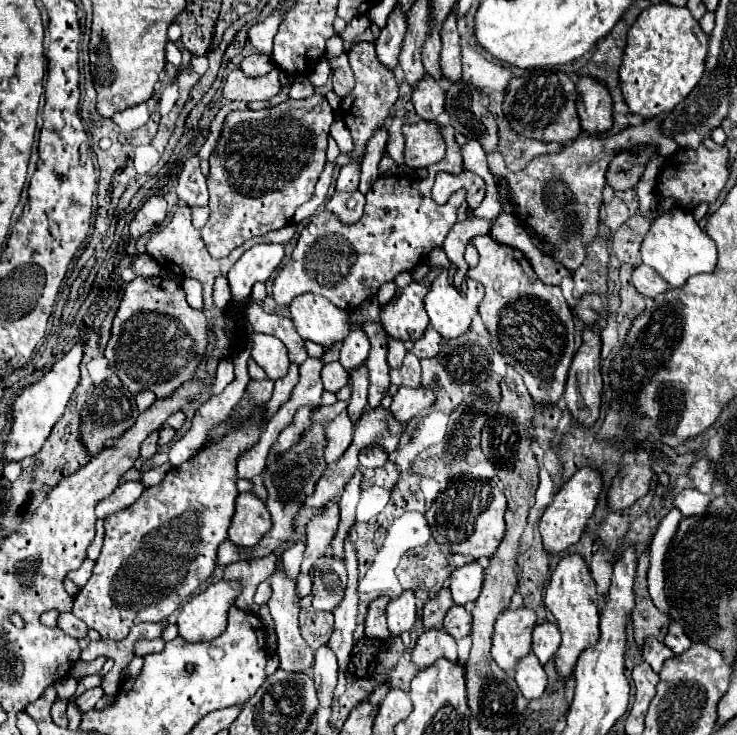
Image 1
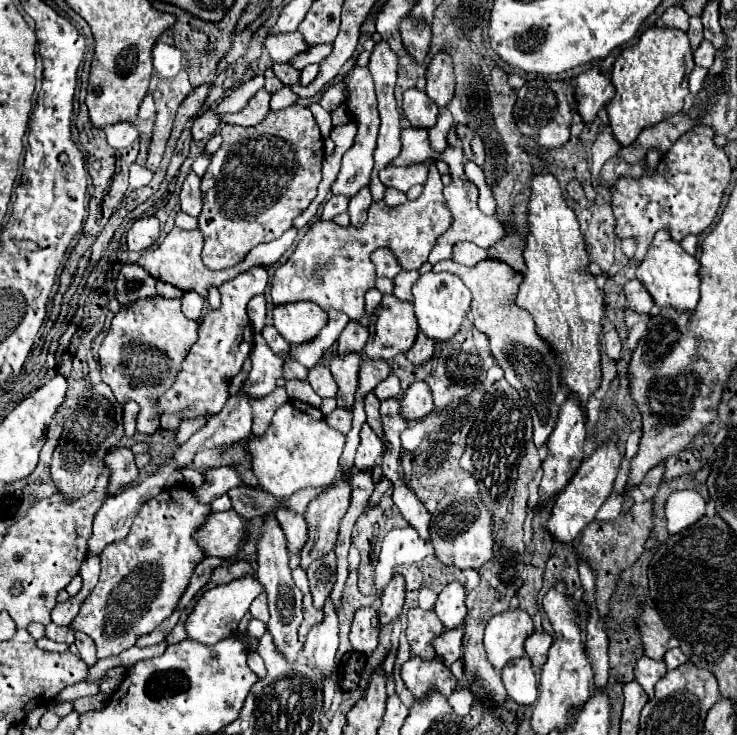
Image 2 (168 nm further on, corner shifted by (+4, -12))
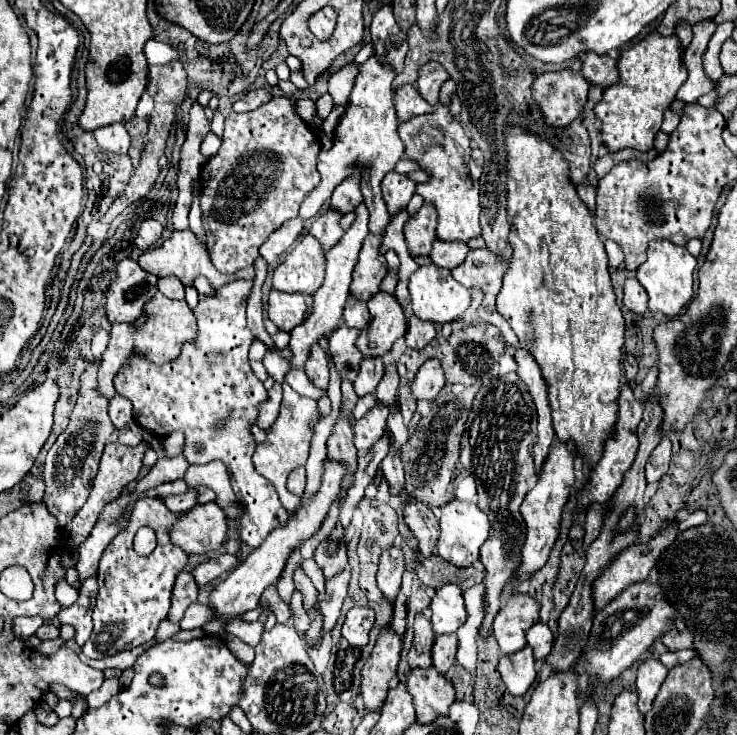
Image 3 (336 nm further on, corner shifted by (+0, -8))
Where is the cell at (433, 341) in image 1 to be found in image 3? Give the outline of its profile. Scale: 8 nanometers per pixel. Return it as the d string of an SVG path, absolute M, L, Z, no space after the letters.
M408 316L408 328L406 328L406 346L408 348L424 348L430 344L430 340L436 336L436 326L432 322L418 320L416 316Z

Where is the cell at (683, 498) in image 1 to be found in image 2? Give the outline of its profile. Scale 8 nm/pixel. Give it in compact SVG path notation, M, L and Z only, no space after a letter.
M696 490L672 492L664 506L668 532L676 534L678 530L684 530L694 524L700 516L704 516L704 506L704 498Z

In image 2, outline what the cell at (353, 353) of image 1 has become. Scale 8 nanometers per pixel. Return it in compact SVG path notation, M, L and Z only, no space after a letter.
M350 320L350 324L344 328L344 332L338 338L338 354L340 356L352 354L352 352L362 354L366 340L368 340L368 328L360 328L360 324Z

